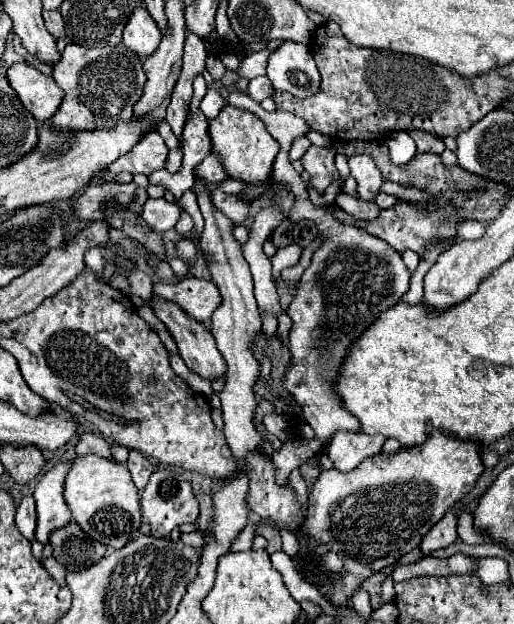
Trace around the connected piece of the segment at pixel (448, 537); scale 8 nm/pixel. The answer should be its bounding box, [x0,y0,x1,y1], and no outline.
[421,507,457,557]

